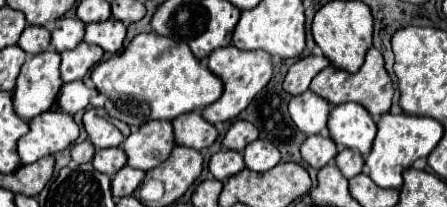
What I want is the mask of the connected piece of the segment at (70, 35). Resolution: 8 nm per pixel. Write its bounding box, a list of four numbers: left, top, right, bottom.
[52,18,86,52]

